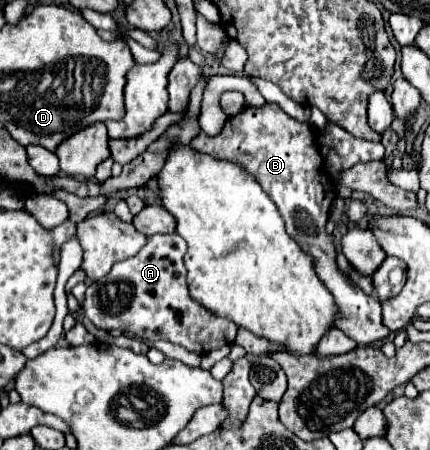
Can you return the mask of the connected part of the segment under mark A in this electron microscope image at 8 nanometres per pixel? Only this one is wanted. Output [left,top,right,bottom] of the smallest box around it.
[84,234,236,354]

